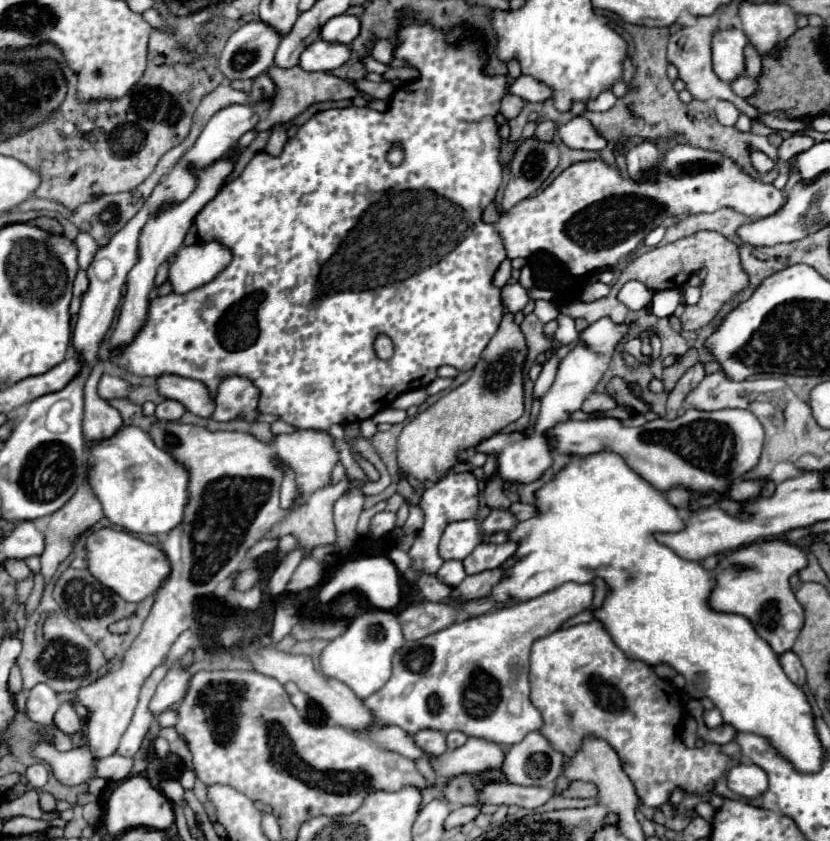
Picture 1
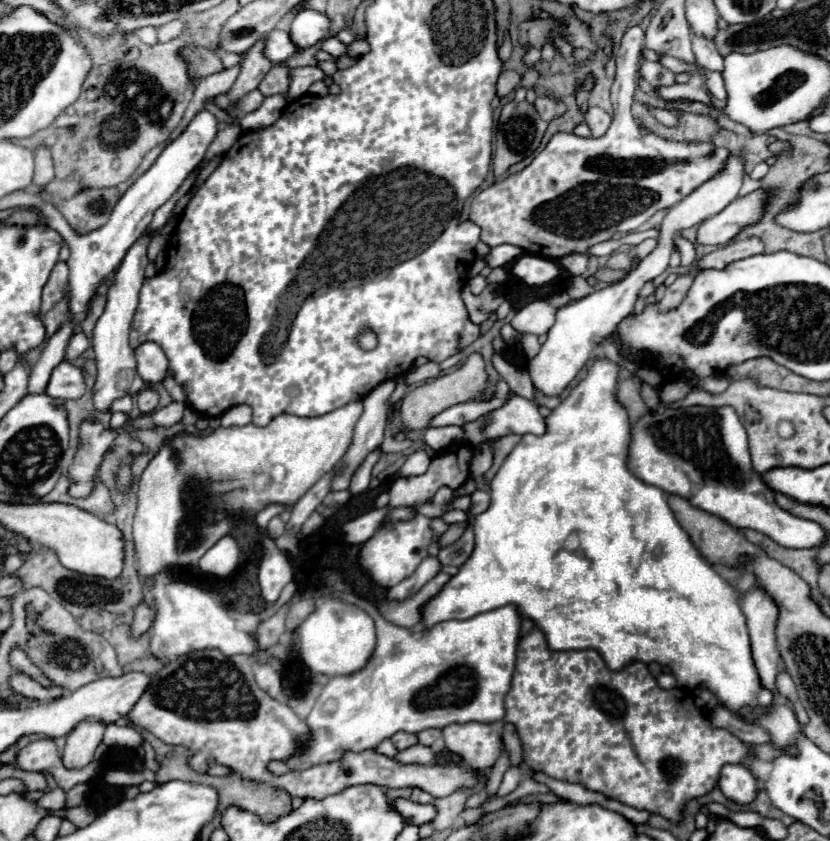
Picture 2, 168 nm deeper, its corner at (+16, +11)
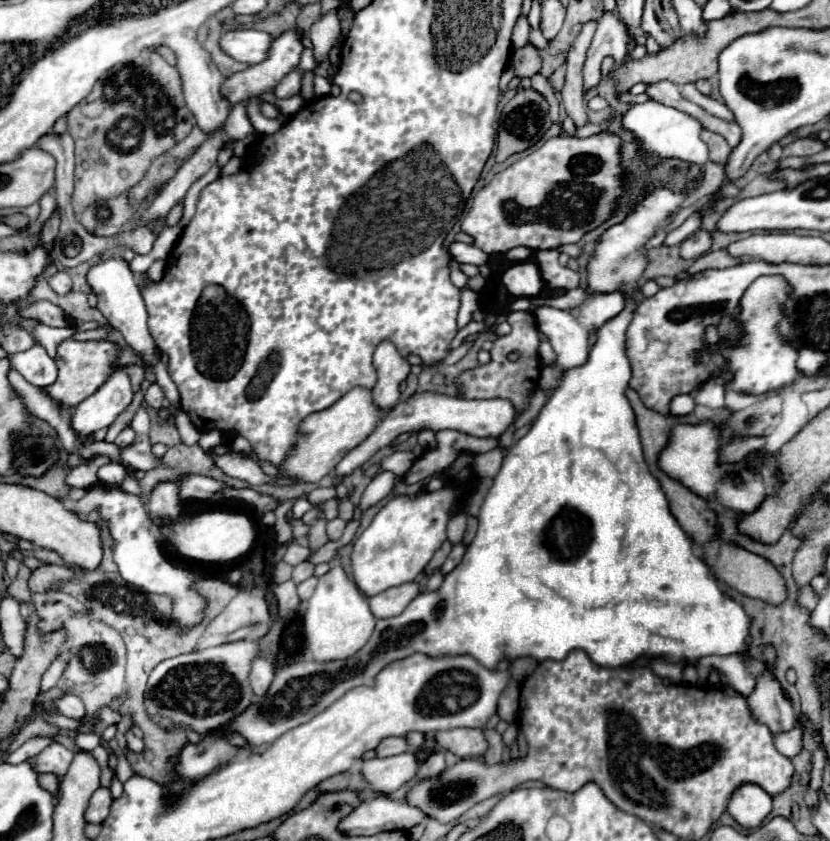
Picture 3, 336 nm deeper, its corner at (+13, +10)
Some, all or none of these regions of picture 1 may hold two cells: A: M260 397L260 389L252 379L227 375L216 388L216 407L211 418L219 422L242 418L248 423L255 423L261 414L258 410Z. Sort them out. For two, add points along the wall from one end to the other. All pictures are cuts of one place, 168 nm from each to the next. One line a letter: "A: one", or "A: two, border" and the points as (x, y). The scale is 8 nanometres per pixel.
A: one

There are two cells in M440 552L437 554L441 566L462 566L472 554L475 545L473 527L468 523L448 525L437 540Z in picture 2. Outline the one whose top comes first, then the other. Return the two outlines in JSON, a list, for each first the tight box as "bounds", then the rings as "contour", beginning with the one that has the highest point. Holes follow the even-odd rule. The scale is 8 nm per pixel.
[{"bounds":[437,523,469,549],"contour":[[[456,523],[448,525],[446,531],[444,531],[444,533],[440,535],[440,538],[437,540],[440,548],[442,549],[454,544],[456,540],[460,539],[460,536],[462,536],[467,526],[469,526],[468,523]]]},{"bounds":[437,525,475,566],"contour":[[[471,525],[466,527],[466,530],[460,536],[460,539],[456,540],[454,544],[448,547],[440,549],[437,554],[438,561],[441,566],[462,566],[466,560],[472,554],[475,545],[475,536],[473,533],[473,527]]]}]

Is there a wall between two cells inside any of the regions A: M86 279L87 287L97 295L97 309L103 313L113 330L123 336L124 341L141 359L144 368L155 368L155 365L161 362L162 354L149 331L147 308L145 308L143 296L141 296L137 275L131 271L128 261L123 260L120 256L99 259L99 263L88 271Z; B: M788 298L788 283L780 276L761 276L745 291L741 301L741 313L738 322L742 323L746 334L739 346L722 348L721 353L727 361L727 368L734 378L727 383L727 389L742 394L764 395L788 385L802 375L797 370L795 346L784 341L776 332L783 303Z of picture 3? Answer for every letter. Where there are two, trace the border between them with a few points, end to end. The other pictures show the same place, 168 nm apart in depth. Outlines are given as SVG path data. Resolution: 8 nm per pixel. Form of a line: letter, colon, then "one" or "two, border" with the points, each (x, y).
A: one
B: one

